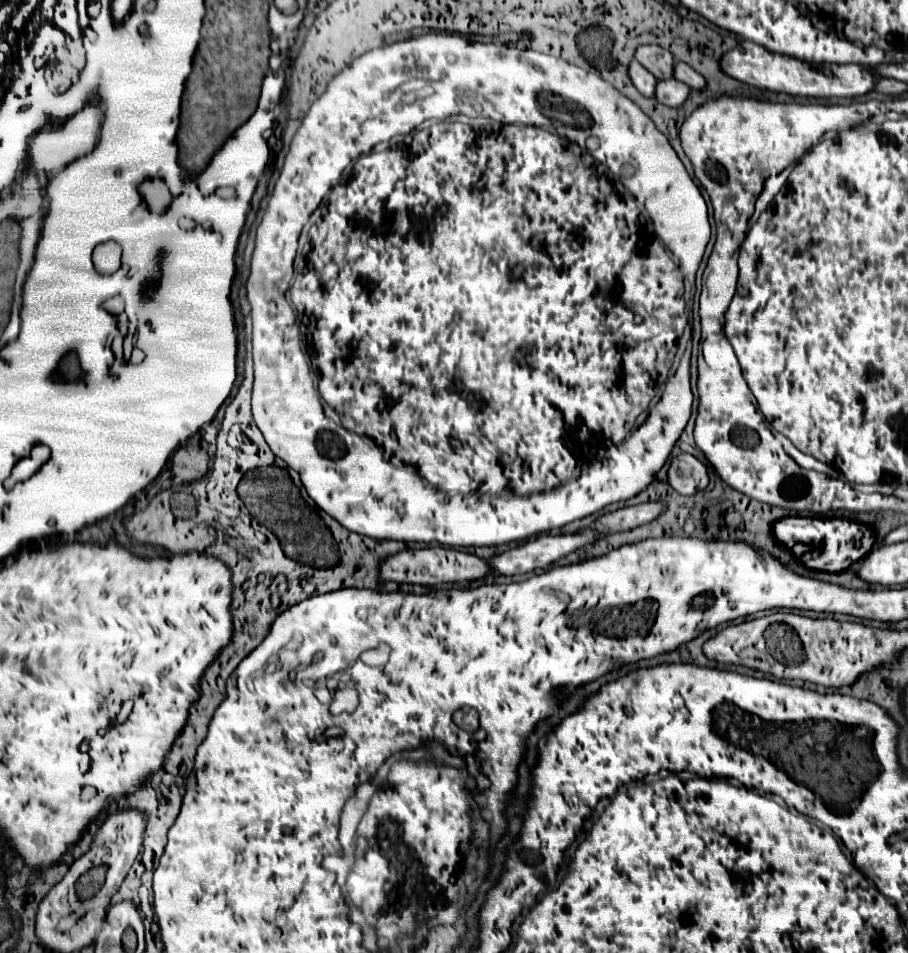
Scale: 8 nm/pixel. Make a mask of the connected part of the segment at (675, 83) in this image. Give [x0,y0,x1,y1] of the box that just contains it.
[656,79,690,107]

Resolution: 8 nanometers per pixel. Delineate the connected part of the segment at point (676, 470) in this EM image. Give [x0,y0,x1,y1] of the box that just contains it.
[668,453,708,495]

